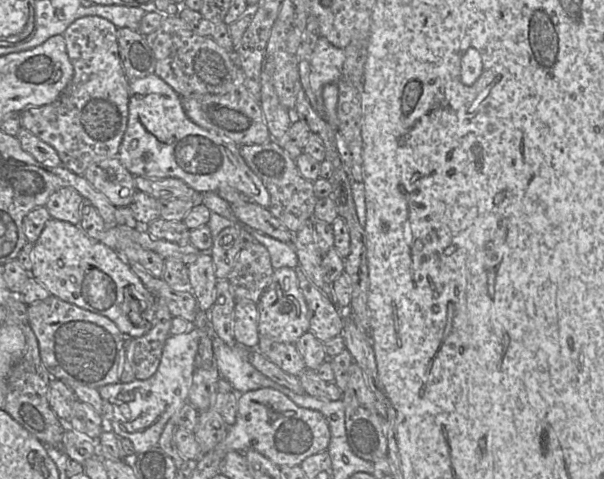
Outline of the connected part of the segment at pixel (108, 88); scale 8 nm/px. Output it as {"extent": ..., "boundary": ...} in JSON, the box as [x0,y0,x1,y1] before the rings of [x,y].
{"extent":[20,16,130,175],"boundary":[[[84,16],[72,22],[62,34],[74,69],[71,81],[54,102],[20,112],[21,127],[51,145],[57,151],[61,165],[78,175],[83,175],[96,162],[117,157],[126,131],[130,81],[121,64],[117,30],[113,23],[99,16]]]}

